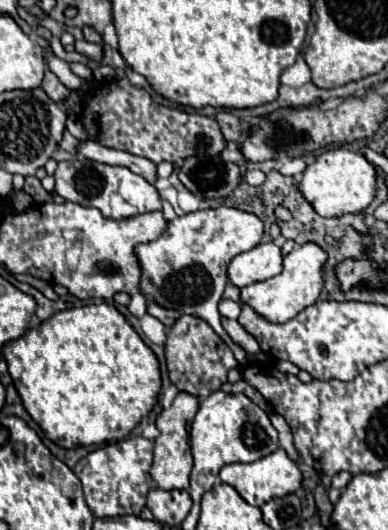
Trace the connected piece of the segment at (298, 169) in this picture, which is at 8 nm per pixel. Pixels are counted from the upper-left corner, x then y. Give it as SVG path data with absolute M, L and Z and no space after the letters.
M291 159L291 161L287 161L287 163L283 163L283 165L281 165L279 173L281 173L281 175L299 177L299 175L303 173L303 167L307 167L307 165L305 165L301 159Z

